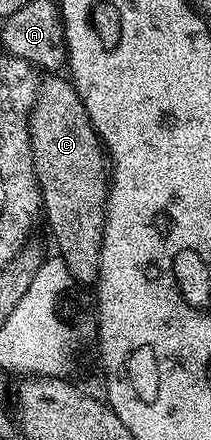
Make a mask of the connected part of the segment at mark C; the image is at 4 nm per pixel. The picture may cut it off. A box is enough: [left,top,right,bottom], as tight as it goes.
[31,74,109,285]

